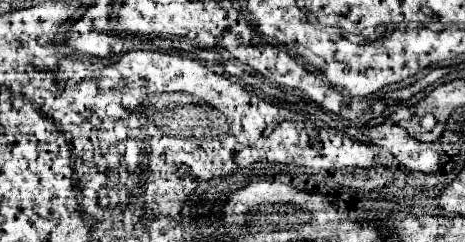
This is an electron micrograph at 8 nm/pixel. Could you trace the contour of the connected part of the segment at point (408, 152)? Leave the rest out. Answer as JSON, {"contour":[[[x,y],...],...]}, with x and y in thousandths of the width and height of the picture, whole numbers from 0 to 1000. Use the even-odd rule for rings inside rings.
{"contour":[[[860,450],[852,467],[843,467],[830,508],[813,517],[809,541],[817,558],[817,583],[813,583],[813,607],[839,624],[856,674],[882,707],[908,707],[908,715],[938,715],[946,698],[946,649],[942,632],[890,574],[873,533],[865,533],[856,517],[856,500],[865,492],[886,492],[890,459],[882,450]]]}

